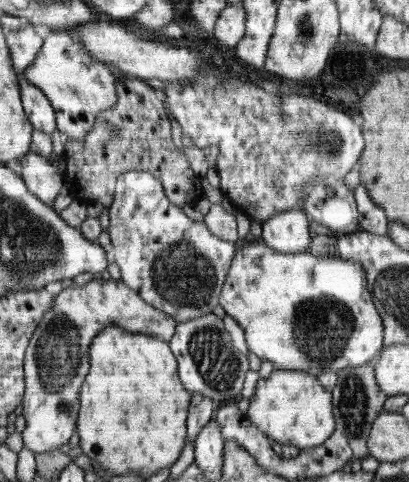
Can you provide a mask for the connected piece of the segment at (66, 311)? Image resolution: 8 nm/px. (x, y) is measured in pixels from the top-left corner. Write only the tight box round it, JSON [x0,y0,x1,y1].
[21,277,177,455]

